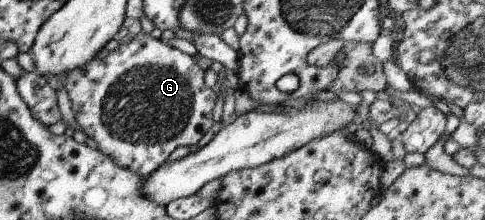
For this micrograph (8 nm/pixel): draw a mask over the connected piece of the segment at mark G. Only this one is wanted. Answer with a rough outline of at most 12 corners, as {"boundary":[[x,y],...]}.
{"boundary":[[141,31],[65,75],[77,124],[147,177],[214,123],[201,66]]}

